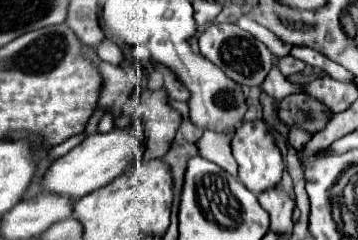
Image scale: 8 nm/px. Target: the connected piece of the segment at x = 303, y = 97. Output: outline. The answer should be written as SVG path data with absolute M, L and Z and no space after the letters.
M291 94L281 100L278 116L289 127L302 127L312 135L318 133L331 119L331 112L323 103L305 94Z

